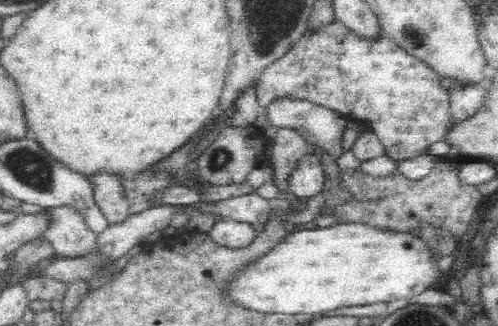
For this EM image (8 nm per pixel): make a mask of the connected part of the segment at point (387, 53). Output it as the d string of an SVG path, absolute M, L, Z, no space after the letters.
M334 20L319 34L305 35L291 52L268 65L258 76L253 90L256 102L264 109L277 98L308 100L339 111L350 119L357 119L376 133L385 147L385 154L399 161L424 155L430 145L446 139L450 125L449 91L440 86L439 80L440 77L425 67L425 63L409 56L388 36L382 35L373 42L366 41L356 38Z

